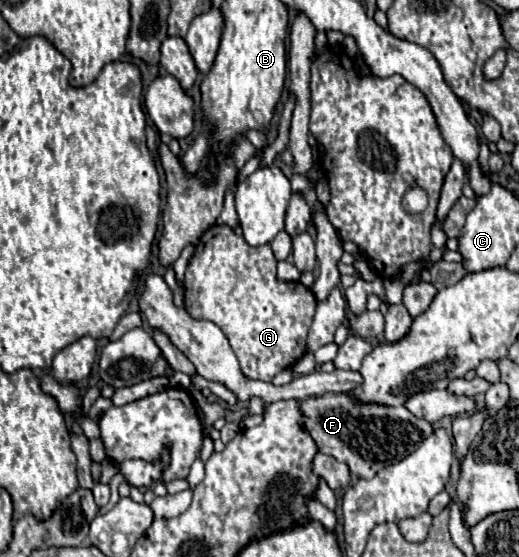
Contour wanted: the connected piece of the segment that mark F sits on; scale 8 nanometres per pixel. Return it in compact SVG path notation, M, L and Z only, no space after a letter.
M324 394L324 396L314 396L302 402L304 414L308 416L308 432L312 432L312 438L316 440L316 444L320 444L320 452L338 458L340 462L348 464L350 472L356 474L358 478L374 478L378 470L400 462L402 458L406 458L408 454L412 454L416 450L416 446L420 446L420 442L424 440L424 436L432 434L432 426L426 420L420 420L416 416L412 416L404 406L398 408L384 408L380 404L358 404L356 400L352 400L352 396L348 394Z

